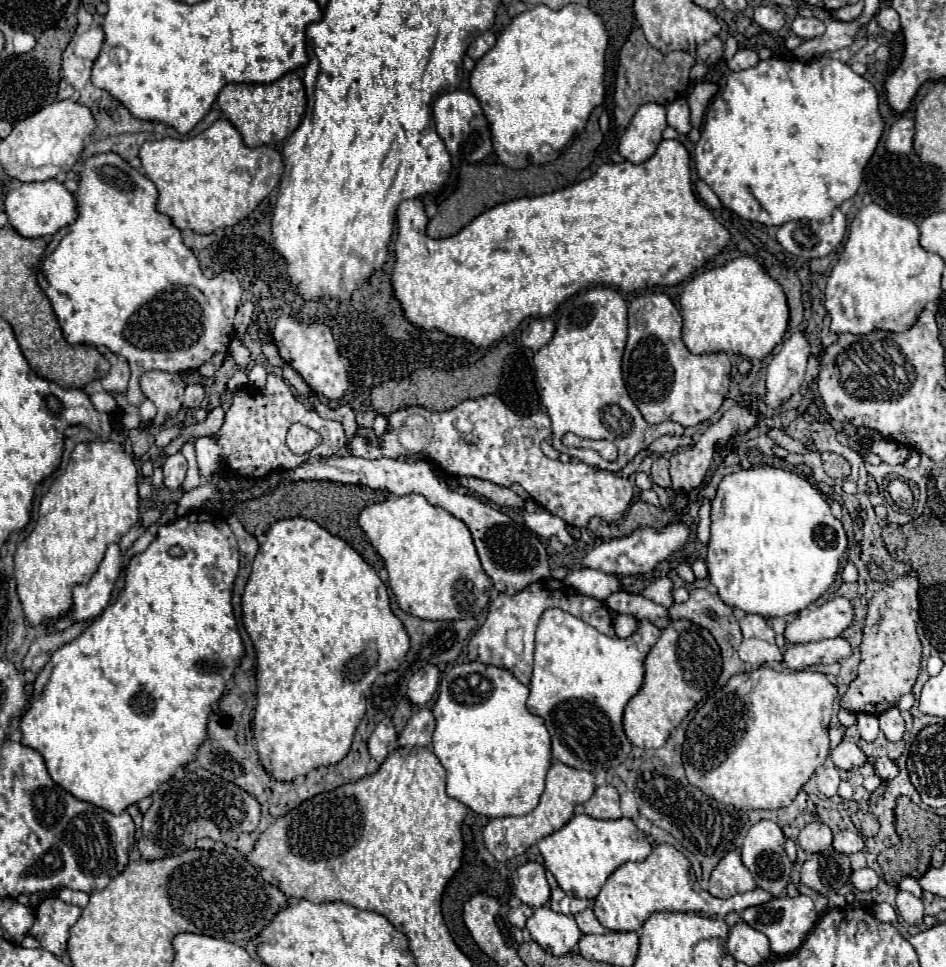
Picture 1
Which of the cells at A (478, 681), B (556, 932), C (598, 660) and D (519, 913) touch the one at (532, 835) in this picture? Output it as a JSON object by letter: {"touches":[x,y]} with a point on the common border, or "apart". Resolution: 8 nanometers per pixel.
{"A":{"touches":[538,799]},"B":"apart","C":{"touches":[572,766]},"D":"apart"}

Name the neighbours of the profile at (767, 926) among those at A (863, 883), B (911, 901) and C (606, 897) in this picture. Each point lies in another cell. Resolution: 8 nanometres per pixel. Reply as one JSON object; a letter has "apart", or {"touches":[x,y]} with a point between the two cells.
{"A":"apart","B":"apart","C":{"touches":[756,905]}}

